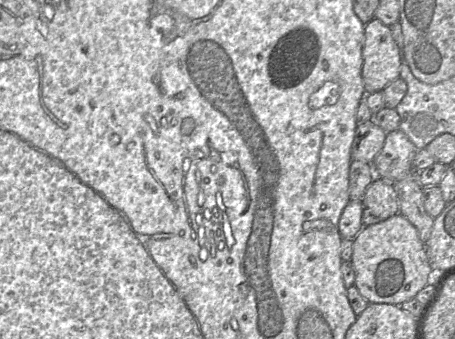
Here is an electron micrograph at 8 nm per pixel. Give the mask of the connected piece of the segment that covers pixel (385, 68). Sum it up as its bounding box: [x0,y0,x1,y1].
[362,17,400,93]

